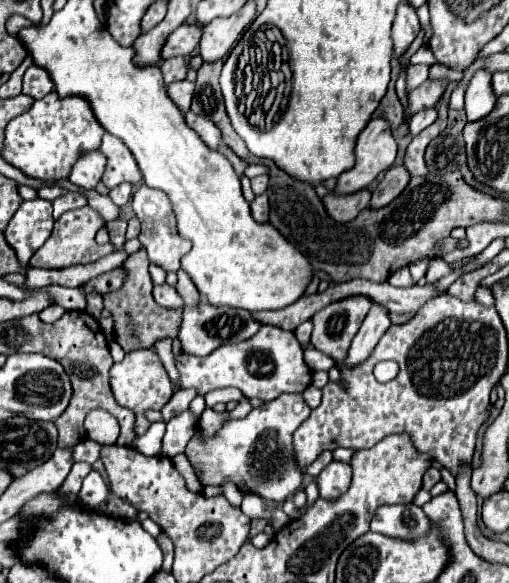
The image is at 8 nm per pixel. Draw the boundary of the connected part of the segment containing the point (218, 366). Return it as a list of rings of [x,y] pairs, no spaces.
[[[261,326],[255,336],[239,344],[225,344],[211,352],[211,356],[183,356],[177,358],[177,370],[183,388],[195,388],[203,396],[215,388],[239,388],[247,398],[259,398],[263,402],[275,400],[281,394],[303,394],[311,384],[311,370],[303,360],[303,350],[293,332]]]

